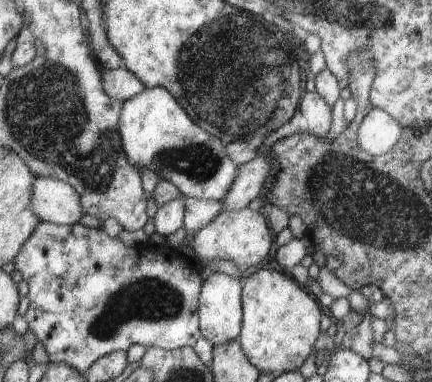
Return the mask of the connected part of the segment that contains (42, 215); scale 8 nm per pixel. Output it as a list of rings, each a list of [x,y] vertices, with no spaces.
[[[35,176],[30,208],[43,222],[66,226],[78,223],[84,210],[76,189],[55,178]]]

